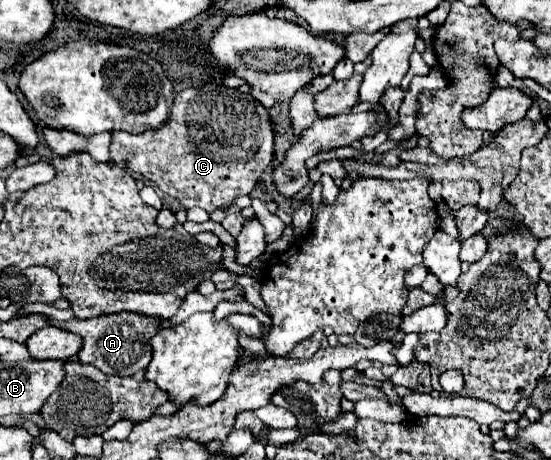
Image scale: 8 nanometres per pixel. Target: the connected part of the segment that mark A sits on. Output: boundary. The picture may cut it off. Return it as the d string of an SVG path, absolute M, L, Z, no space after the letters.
M119 312L109 316L95 316L87 320L55 320L45 316L53 326L59 326L67 332L73 332L83 338L83 346L79 350L79 360L85 364L93 364L105 374L117 376L133 376L139 370L145 370L151 362L151 344L149 338L161 330L161 320L151 316L141 316L137 312Z

